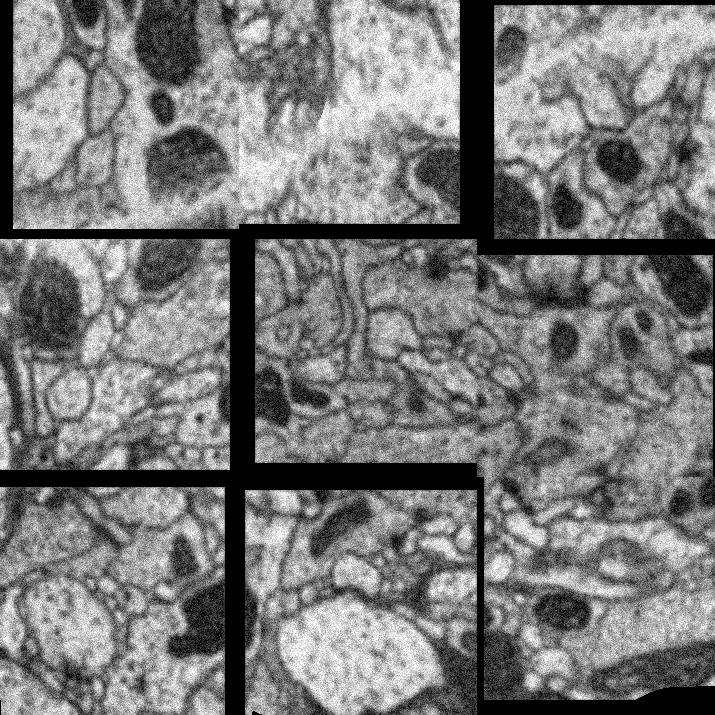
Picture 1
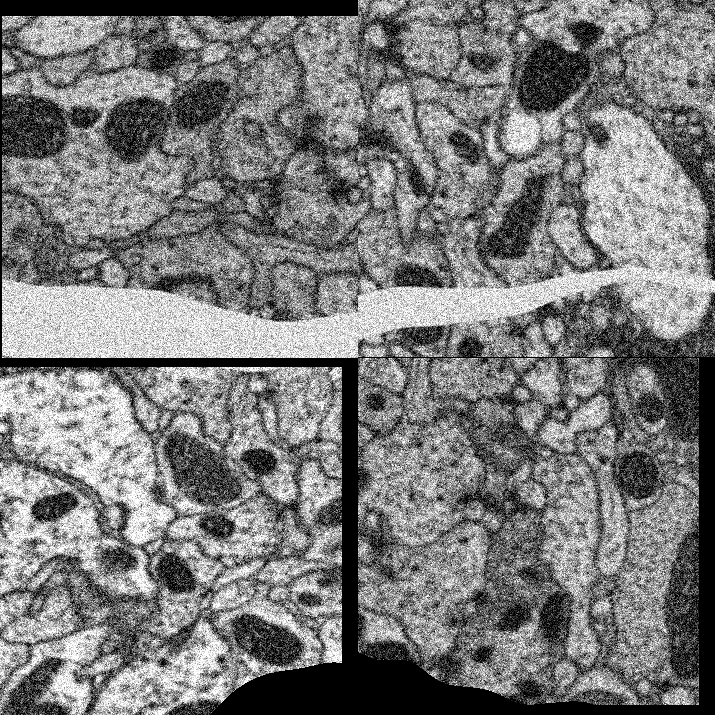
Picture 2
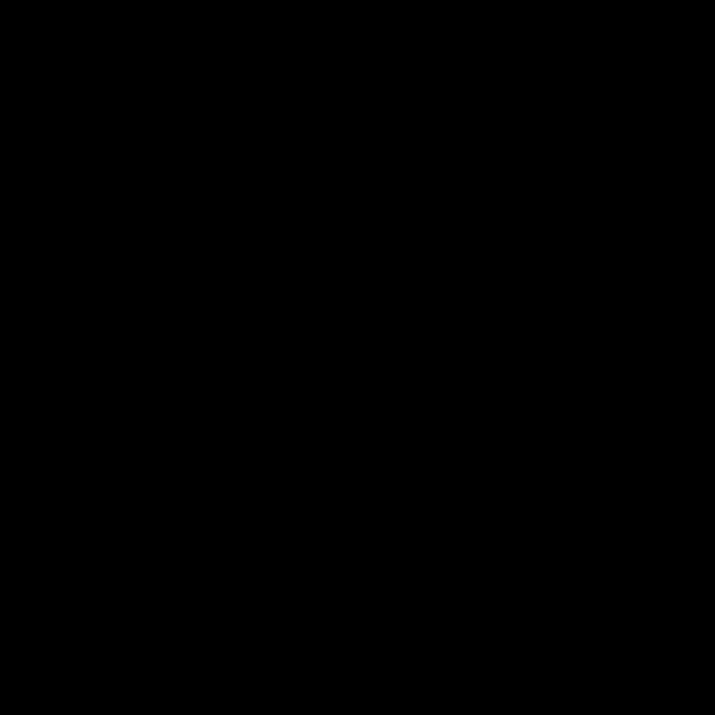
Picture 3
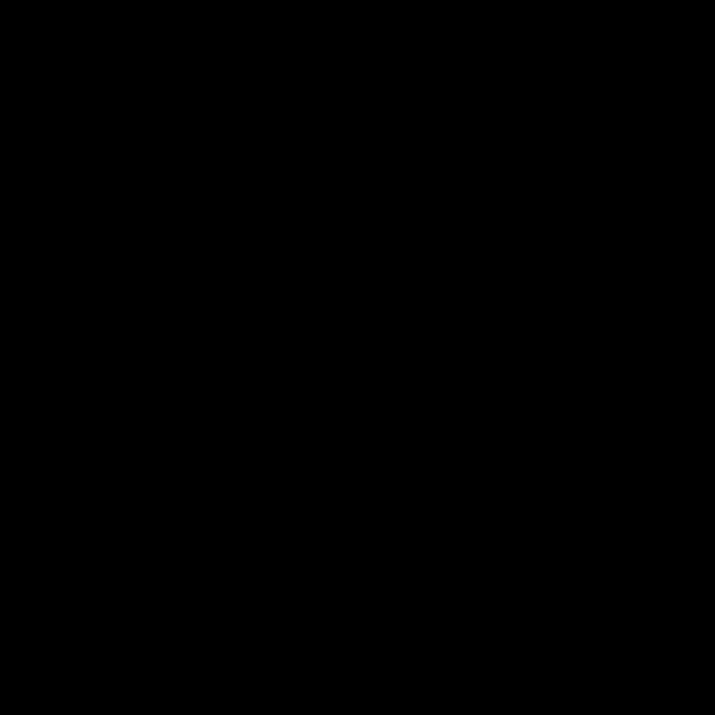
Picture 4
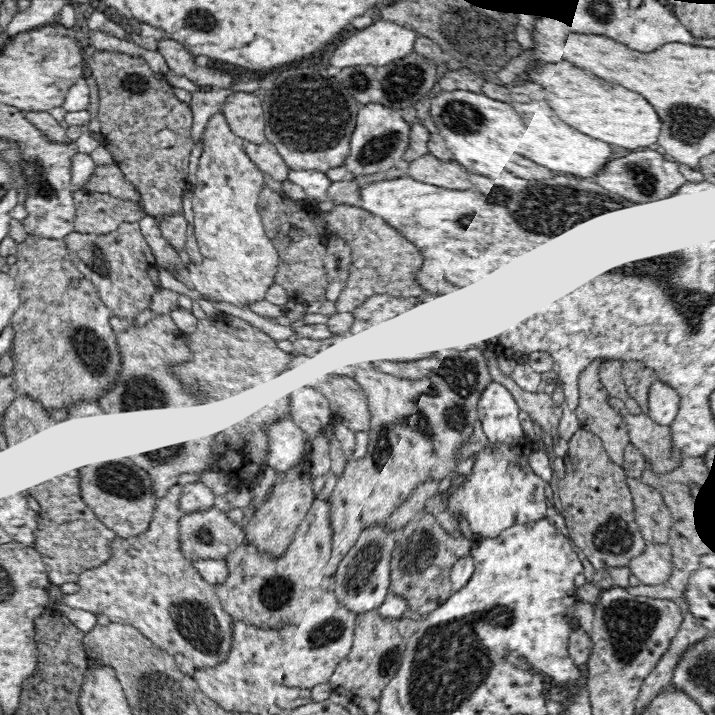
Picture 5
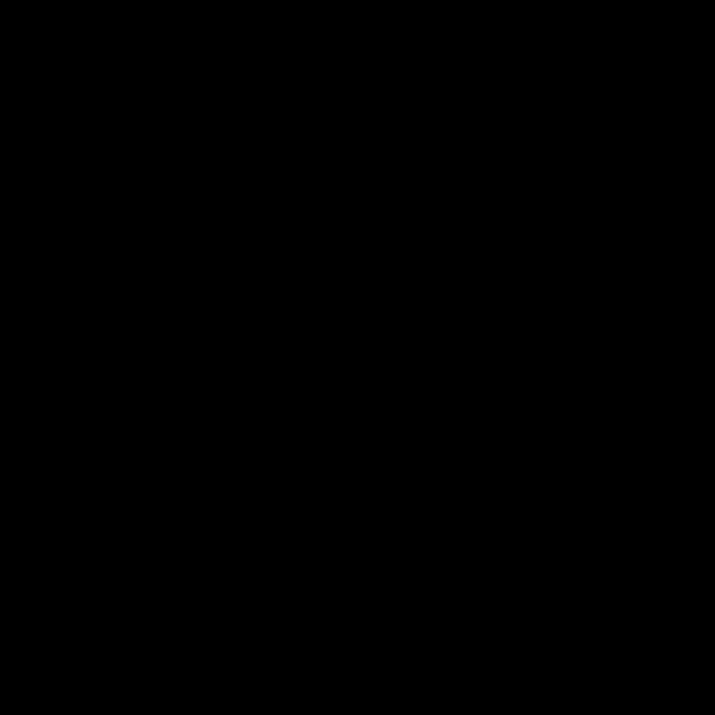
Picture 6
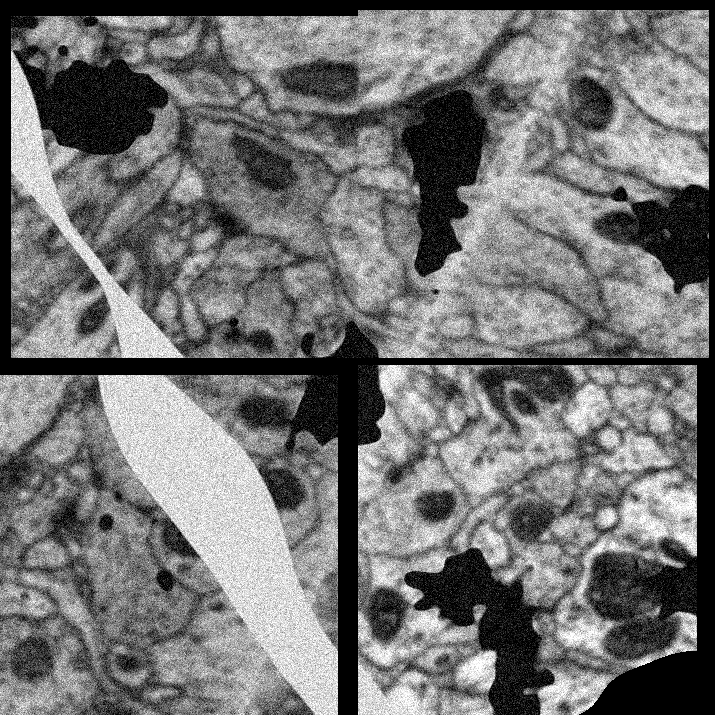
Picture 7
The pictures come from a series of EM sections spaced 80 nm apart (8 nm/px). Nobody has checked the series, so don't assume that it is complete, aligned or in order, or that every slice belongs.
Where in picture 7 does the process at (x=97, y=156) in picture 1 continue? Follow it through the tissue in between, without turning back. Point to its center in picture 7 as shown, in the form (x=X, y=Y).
(x=591, y=176)

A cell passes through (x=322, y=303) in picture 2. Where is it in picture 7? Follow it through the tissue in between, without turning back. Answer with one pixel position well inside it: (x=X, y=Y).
(x=415, y=411)

